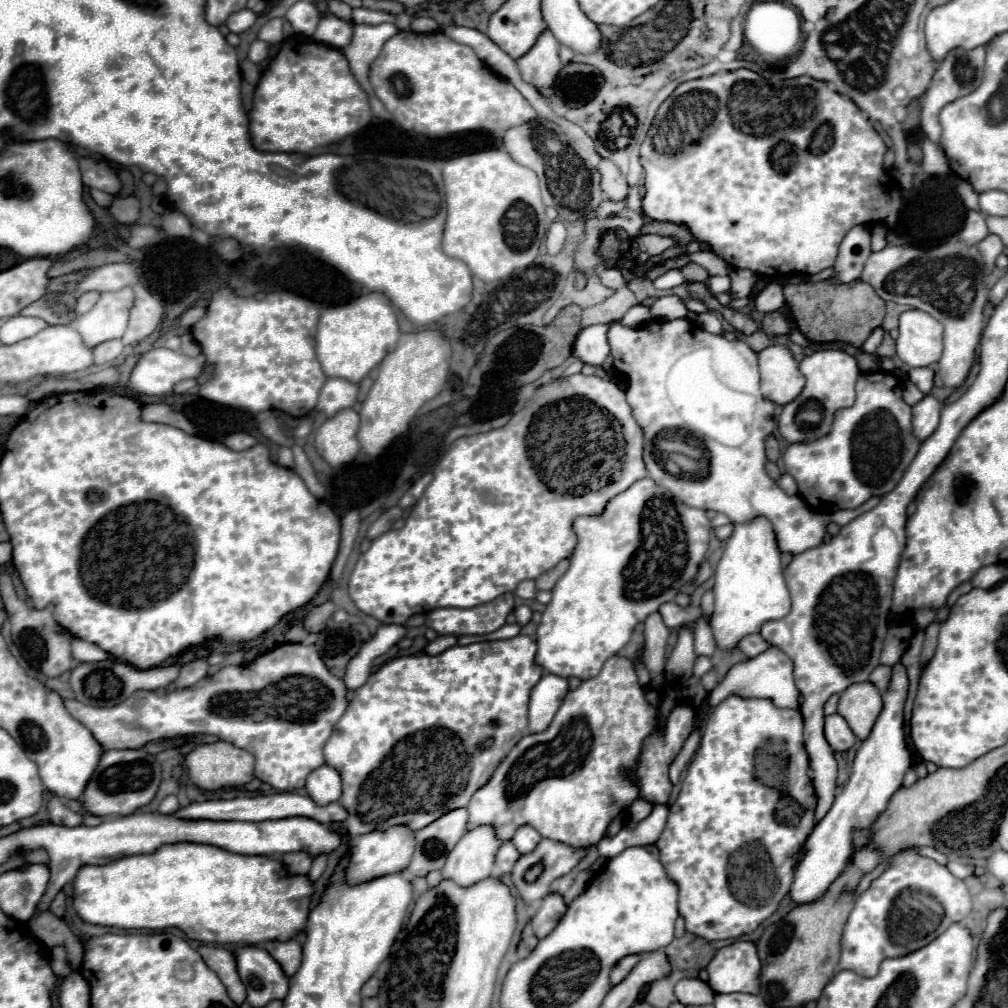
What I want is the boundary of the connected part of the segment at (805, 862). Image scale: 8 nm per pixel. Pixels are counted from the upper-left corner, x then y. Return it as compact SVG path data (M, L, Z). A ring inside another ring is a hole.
M902 662L892 666L888 690L882 692L884 708L870 732L862 742L856 760L852 764L852 776L842 792L836 796L834 806L826 814L824 822L818 822L804 844L804 854L794 868L794 880L790 886L790 898L794 904L818 902L830 888L830 884L844 872L846 862L852 856L852 830L866 828L872 820L886 810L888 800L900 788L906 770L910 768L910 752L904 740L904 704L908 698L908 674Z

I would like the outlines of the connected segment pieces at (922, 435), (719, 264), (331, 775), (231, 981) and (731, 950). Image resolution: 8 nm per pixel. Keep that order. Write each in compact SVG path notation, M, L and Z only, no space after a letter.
M932 394L924 396L924 400L912 406L912 428L918 440L926 440L934 434L940 424L940 410L942 404Z
M700 250L700 252L694 252L694 254L688 254L688 258L690 258L690 262L704 266L710 272L710 276L716 276L716 274L724 276L724 274L730 272L730 266L722 258L718 258L716 254L712 254L712 252Z
M326 764L320 766L318 770L314 770L308 776L306 792L318 806L326 806L326 804L338 802L340 796L342 796L340 774L336 774L336 770L332 766L326 766Z
M200 946L198 952L202 954L204 962L218 974L218 978L224 982L228 996L232 1002L238 1006L246 1000L246 986L242 984L238 970L236 970L236 958L230 950L226 948L216 948L216 946Z
M740 940L720 948L714 960L708 964L706 972L710 976L708 984L716 994L756 994L760 988L760 982L756 982L756 974L760 974L756 944Z

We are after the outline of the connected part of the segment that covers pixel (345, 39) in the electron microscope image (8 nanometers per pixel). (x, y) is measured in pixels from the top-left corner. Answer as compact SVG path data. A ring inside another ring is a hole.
M326 10L312 38L324 44L330 44L334 48L344 48L350 44L352 32L354 32L354 24L350 20L342 20Z

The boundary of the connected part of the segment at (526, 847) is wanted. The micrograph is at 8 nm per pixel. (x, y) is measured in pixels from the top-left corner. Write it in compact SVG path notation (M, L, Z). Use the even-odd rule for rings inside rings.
M520 826L520 830L516 830L516 834L512 838L512 844L516 846L516 850L520 854L528 854L538 846L540 840L542 840L540 834L536 834L536 830L532 830L532 826Z

